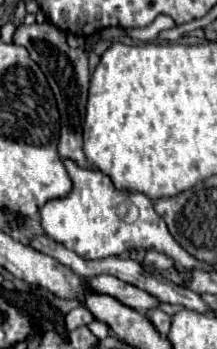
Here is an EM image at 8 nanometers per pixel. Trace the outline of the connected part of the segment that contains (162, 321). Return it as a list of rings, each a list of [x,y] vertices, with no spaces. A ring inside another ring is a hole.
[[[152,309],[148,313],[148,319],[156,325],[156,329],[160,329],[160,333],[168,333],[170,331],[170,323],[172,323],[172,317],[168,313],[164,313],[162,309]]]

